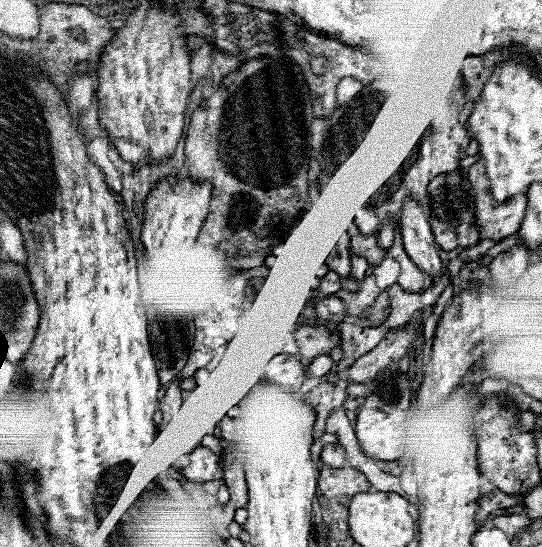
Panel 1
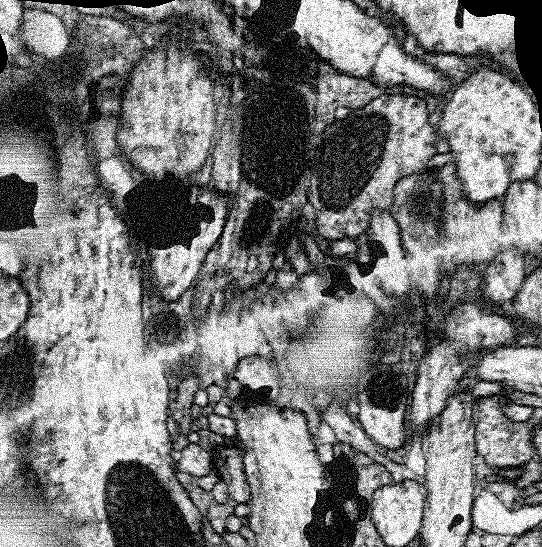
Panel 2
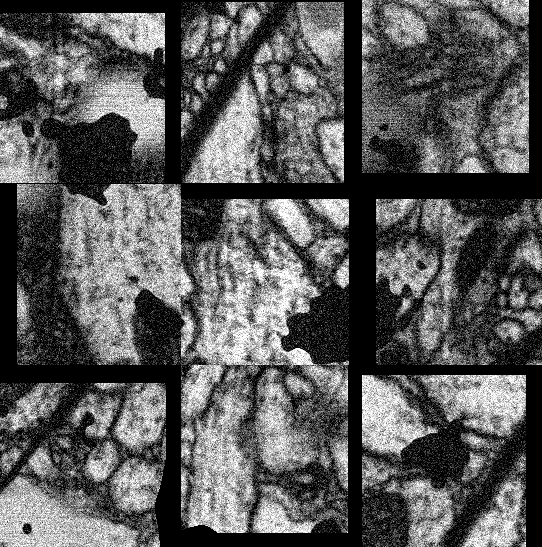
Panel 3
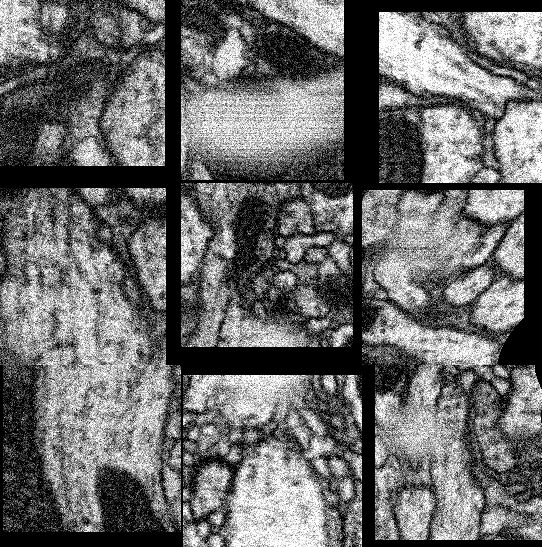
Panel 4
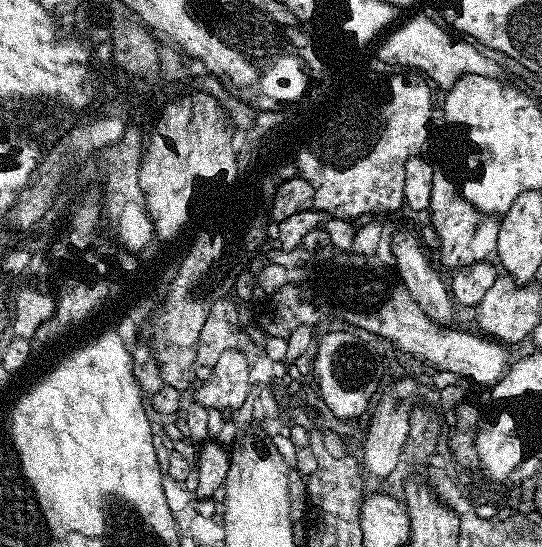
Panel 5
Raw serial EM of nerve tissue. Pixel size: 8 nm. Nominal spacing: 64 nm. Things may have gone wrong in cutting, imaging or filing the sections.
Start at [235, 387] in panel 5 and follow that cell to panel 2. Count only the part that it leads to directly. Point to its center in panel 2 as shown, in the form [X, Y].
[256, 381]

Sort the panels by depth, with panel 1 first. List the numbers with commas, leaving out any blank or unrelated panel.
1, 2, 3, 4, 5

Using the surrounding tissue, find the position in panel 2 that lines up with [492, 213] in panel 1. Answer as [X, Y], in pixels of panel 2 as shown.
[471, 213]

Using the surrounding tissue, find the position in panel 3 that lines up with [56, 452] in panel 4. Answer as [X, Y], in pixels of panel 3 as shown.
[92, 300]

